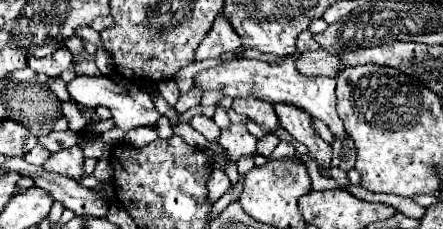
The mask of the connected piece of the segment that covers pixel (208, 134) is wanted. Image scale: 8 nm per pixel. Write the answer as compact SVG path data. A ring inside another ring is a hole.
M202 114L190 118L188 124L190 124L196 132L200 132L206 140L216 140L216 136L220 136L220 128L214 124L214 120L212 120L212 118L206 118L206 116L202 116Z

